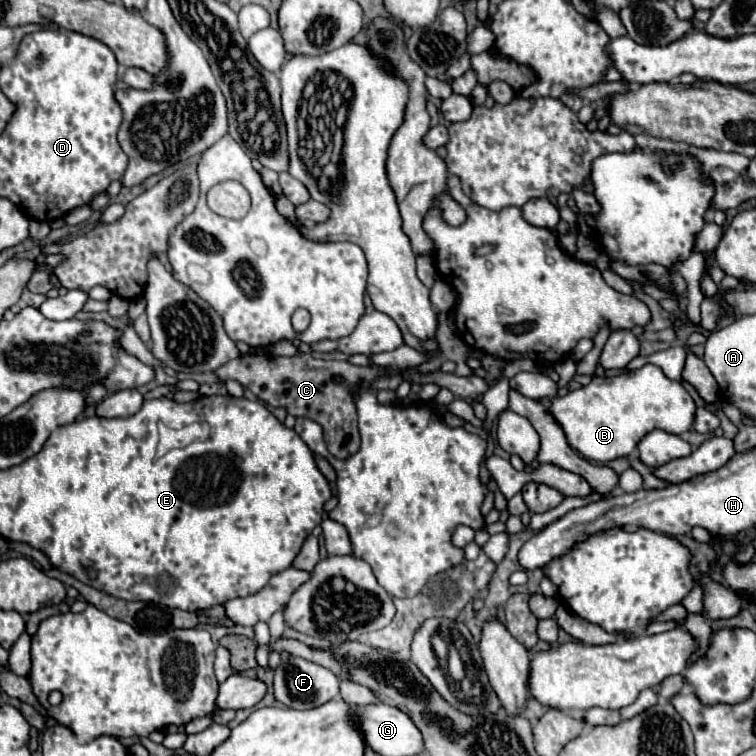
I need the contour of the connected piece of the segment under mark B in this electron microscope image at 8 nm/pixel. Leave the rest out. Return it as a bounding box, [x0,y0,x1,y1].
[551,364,695,462]

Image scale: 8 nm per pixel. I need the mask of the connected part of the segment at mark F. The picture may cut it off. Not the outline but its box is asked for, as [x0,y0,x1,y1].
[273,654,339,710]

